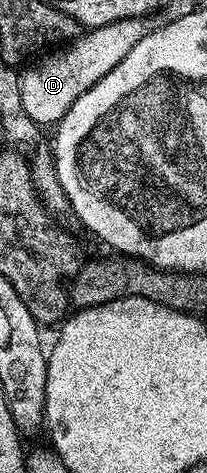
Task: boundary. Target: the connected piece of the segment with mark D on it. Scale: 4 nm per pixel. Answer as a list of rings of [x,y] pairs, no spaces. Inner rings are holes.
[[[129,16],[107,26],[82,31],[77,39],[42,55],[34,68],[22,71],[20,77],[23,110],[34,124],[53,126],[58,120],[62,120],[78,98],[87,94],[87,90],[91,90],[91,86],[95,86],[99,78],[107,78],[107,74],[111,74],[111,70],[115,70],[115,66],[119,66],[119,62],[123,62],[127,54],[131,54],[133,47],[151,30],[151,24],[147,21],[145,18]]]

